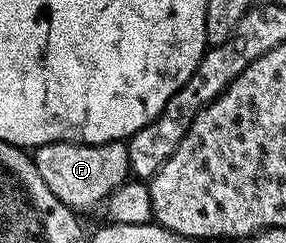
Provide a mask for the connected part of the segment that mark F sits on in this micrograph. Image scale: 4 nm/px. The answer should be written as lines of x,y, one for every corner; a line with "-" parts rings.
58,141
38,146
33,160
49,191
73,211
95,209
98,205
100,208
108,195
128,180
131,173
129,151
123,141
110,141
104,145
74,145
72,141

